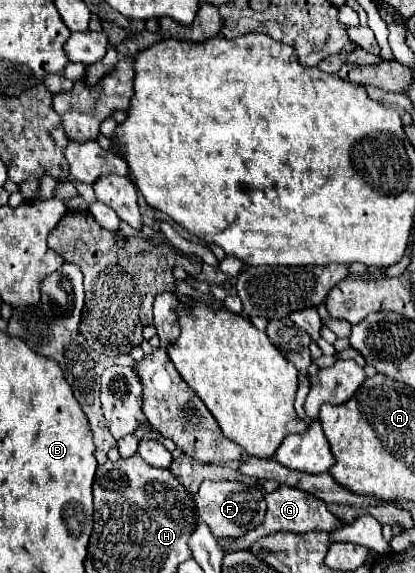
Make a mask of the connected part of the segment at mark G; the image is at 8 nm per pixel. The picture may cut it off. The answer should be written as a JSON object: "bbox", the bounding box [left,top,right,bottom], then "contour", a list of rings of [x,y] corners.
{"bbox":[245,487,343,543],"contour":[[[279,487],[275,489],[273,493],[267,493],[265,495],[265,501],[267,501],[267,515],[265,515],[265,521],[263,525],[259,525],[257,529],[249,531],[245,535],[247,543],[253,543],[261,537],[267,537],[267,535],[275,535],[277,531],[291,531],[291,533],[305,533],[305,531],[313,531],[313,529],[319,529],[319,531],[327,531],[331,533],[333,529],[339,529],[343,523],[327,509],[327,505],[323,503],[323,499],[307,493],[307,491],[301,491],[301,489],[293,489],[293,487]]]}

